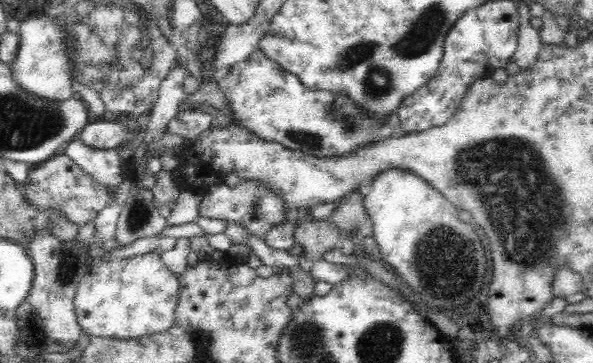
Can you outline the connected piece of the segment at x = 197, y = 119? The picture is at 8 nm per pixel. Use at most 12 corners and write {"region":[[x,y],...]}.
{"region":[[197,108],[179,111],[166,122],[168,133],[194,138],[213,124],[213,115]]}

